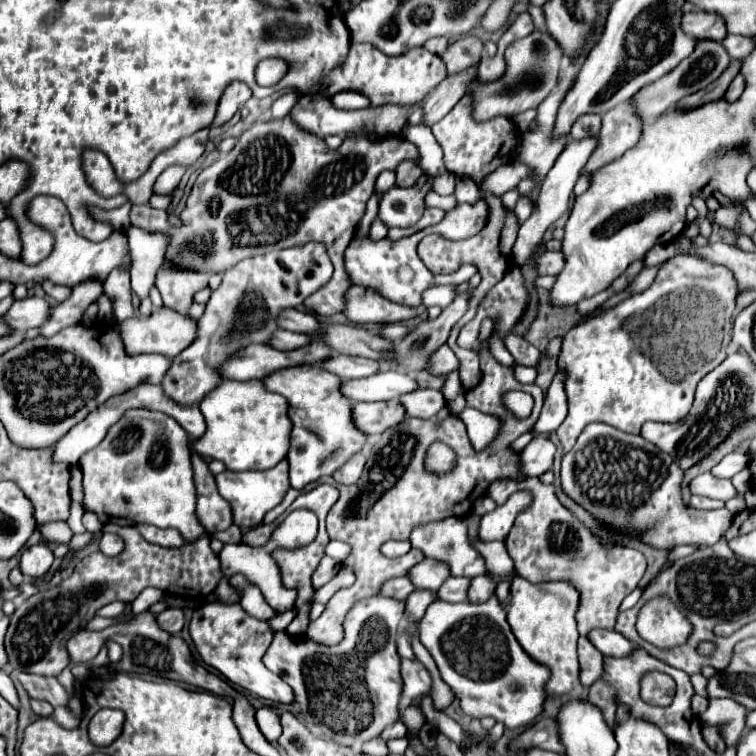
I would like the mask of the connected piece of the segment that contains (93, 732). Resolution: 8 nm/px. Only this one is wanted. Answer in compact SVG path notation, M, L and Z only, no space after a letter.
M100 710L88 726L88 734L90 740L96 746L108 746L112 744L120 732L122 732L122 724L124 724L124 712L120 710Z

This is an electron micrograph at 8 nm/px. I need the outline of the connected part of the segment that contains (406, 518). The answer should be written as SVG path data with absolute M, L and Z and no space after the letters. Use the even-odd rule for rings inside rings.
M512 266L508 270L508 274L486 294L484 302L478 308L476 318L472 322L468 322L460 330L460 336L458 336L458 344L462 348L470 348L470 350L478 352L480 370L482 370L480 384L466 392L466 400L470 402L472 408L476 408L484 414L494 414L504 422L500 436L486 450L476 452L472 448L468 434L466 434L466 426L456 416L448 416L444 422L440 422L440 426L436 426L436 420L406 418L404 422L400 422L400 426L394 426L392 430L386 430L382 434L382 442L376 444L376 450L372 450L368 464L366 464L366 470L356 486L340 486L338 482L334 482L332 476L320 478L316 482L316 484L332 484L340 492L340 498L336 500L336 504L328 512L326 526L328 526L328 534L332 540L344 540L352 546L352 554L344 560L344 566L354 568L356 584L352 588L340 590L332 596L332 600L326 604L324 614L318 620L314 620L308 626L308 630L304 632L306 638L312 638L314 642L320 642L320 644L338 644L344 638L342 624L344 624L348 610L356 602L360 602L362 598L378 596L382 584L388 582L390 578L398 578L398 576L408 574L408 568L412 568L414 562L388 560L380 552L380 546L386 540L408 540L410 532L416 526L428 524L432 520L448 518L448 516L466 516L466 512L472 508L472 502L486 492L486 488L492 484L492 480L500 480L500 478L514 478L516 480L518 454L512 452L508 446L536 424L536 418L540 416L540 410L542 410L544 394L542 394L540 386L536 386L534 383L521 384L518 382L514 378L514 366L502 366L490 354L490 338L478 340L478 332L480 332L482 320L490 318L494 322L492 334L498 334L498 338L504 340L512 332L512 328L518 324L518 320L524 316L524 308L528 306L528 300L530 300L530 292L524 284L524 276L522 276L518 266ZM514 390L528 392L530 396L534 396L534 412L524 420L514 418L510 414L510 410L502 404L502 396L506 392ZM434 440L442 440L458 454L458 466L450 474L438 476L438 474L428 474L424 470L424 454L426 454L426 448ZM382 448L390 448L390 452L384 452ZM370 464L376 464L376 468L372 472L370 472ZM370 496L378 496L378 500L372 506L370 506Z

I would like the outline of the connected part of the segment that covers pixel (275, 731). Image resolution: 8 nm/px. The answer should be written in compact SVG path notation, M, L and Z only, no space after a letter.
M258 708L256 722L258 722L258 726L260 726L260 730L262 730L262 734L266 736L268 742L278 740L282 726L280 726L280 716L272 708Z

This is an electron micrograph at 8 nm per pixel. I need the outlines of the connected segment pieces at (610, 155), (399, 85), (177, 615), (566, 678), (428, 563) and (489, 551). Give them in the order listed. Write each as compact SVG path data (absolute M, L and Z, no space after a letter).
M628 100L612 108L608 114L602 116L602 130L598 134L598 144L590 154L584 170L592 172L620 158L620 154L624 154L638 142L640 130L642 130L642 120L636 118L636 112L632 110Z
M352 44L348 60L344 66L334 68L326 76L324 94L332 96L342 90L354 90L364 94L370 100L370 106L384 106L384 104L400 104L418 108L430 92L446 78L446 64L440 56L428 52L426 48L412 48L402 56L386 56L372 44Z
M170 608L162 614L158 614L156 620L158 620L162 630L166 630L170 634L180 634L184 628L184 610L182 608Z
M522 576L512 578L510 586L510 602L508 602L508 622L512 626L514 636L522 644L522 648L544 662L552 670L552 678L548 682L548 696L570 694L574 682L578 680L578 630L576 630L576 612L580 606L580 592L568 580L556 582L540 582L532 584Z
M426 558L424 562L420 562L418 566L414 566L410 570L410 580L414 582L414 586L424 588L424 590L432 590L438 592L440 586L450 578L450 566L446 562L434 560L434 558Z
M468 538L470 544L484 556L484 560L488 562L488 572L494 576L502 576L502 574L510 574L514 570L512 558L506 552L506 544L504 542L484 542L480 538Z

